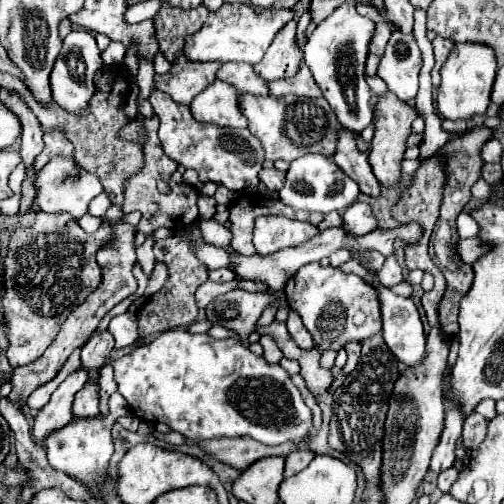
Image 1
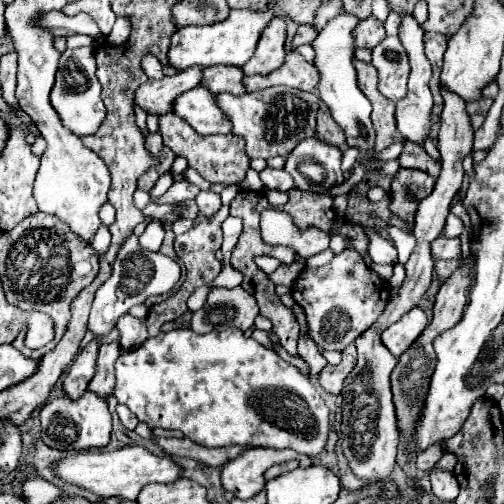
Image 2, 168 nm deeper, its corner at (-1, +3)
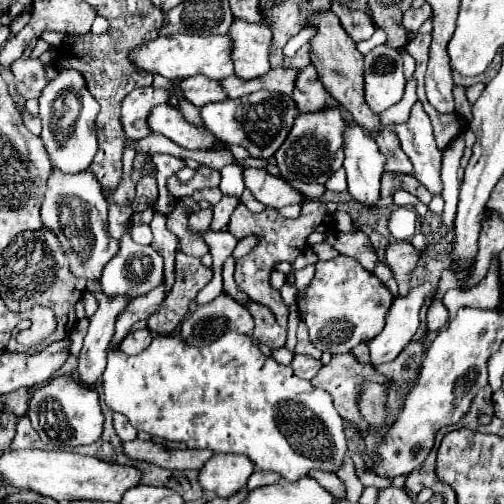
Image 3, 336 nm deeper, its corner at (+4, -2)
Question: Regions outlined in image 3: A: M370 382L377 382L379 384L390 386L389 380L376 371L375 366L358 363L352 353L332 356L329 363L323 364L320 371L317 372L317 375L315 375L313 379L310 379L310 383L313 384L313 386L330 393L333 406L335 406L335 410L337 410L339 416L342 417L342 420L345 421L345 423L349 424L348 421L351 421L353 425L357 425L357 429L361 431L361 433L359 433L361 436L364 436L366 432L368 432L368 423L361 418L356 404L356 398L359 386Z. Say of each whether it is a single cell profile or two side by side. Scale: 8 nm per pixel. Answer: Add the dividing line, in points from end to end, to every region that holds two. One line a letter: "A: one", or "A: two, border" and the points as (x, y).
A: one

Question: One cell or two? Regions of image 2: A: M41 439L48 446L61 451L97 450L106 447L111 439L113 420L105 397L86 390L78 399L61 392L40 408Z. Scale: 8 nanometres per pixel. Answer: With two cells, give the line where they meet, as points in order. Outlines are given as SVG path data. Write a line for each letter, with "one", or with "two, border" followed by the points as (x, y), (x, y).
A: one

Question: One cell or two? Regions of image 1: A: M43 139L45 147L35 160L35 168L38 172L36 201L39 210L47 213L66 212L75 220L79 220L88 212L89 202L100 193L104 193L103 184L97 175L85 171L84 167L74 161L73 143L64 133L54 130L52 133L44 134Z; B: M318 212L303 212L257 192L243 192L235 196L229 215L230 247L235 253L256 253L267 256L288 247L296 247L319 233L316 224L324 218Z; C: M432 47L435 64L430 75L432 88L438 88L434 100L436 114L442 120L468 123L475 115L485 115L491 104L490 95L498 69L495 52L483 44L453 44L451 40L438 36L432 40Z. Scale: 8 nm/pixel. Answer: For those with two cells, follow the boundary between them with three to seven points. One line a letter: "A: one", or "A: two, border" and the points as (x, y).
A: two, border (73, 158), (54, 156), (37, 171)
B: two, border (315, 224), (287, 216), (261, 215), (253, 223), (251, 231), (251, 242), (255, 252)
C: two, border (455, 44), (440, 67), (438, 88)

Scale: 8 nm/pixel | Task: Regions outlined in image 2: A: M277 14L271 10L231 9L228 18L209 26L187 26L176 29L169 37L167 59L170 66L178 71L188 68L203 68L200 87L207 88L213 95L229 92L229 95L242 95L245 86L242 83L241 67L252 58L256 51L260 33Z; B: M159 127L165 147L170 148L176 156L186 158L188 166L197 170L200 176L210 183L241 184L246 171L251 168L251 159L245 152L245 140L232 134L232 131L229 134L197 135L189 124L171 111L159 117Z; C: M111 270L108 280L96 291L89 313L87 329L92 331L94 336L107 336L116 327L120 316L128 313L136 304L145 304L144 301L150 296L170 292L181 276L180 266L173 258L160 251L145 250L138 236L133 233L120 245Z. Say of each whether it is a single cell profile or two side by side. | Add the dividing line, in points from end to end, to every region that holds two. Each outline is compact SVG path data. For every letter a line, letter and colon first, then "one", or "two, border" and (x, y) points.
A: two, border (240, 67), (217, 64), (203, 68)
B: one
C: one

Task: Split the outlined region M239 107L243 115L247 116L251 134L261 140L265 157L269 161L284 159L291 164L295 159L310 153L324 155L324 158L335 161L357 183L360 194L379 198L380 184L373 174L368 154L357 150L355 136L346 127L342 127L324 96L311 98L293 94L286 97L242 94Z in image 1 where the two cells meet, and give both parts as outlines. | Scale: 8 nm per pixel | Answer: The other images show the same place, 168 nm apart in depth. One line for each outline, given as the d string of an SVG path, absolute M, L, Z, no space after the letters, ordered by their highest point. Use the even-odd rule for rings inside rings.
M242 94L239 107L243 115L247 116L248 129L261 140L265 157L272 162L284 159L291 164L295 159L310 153L332 159L338 151L339 133L346 130L324 96L311 98L293 94L286 97Z
M350 130L340 131L338 151L332 160L357 183L360 194L379 198L380 184L379 180L375 178L375 174L373 174L368 154L357 150L355 136Z

